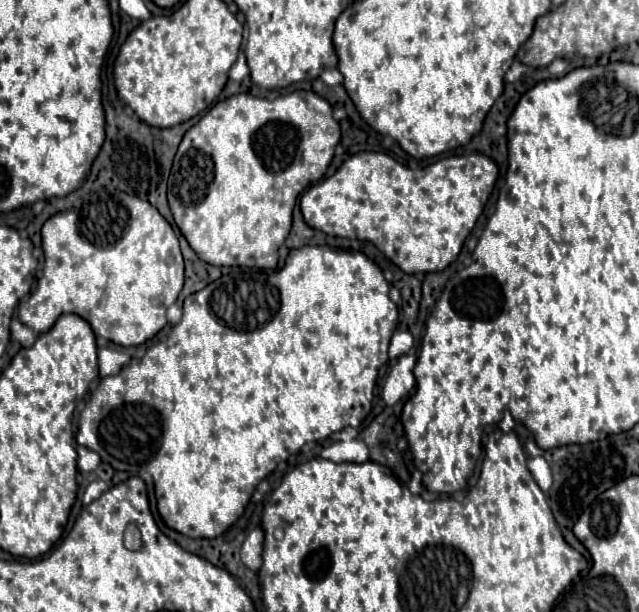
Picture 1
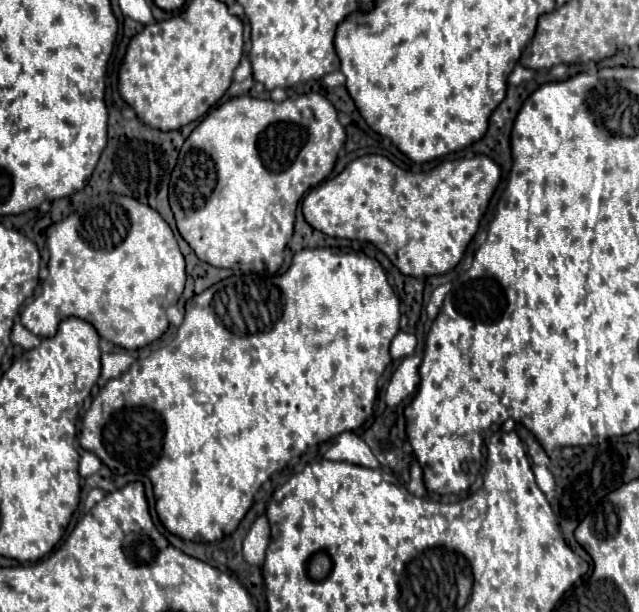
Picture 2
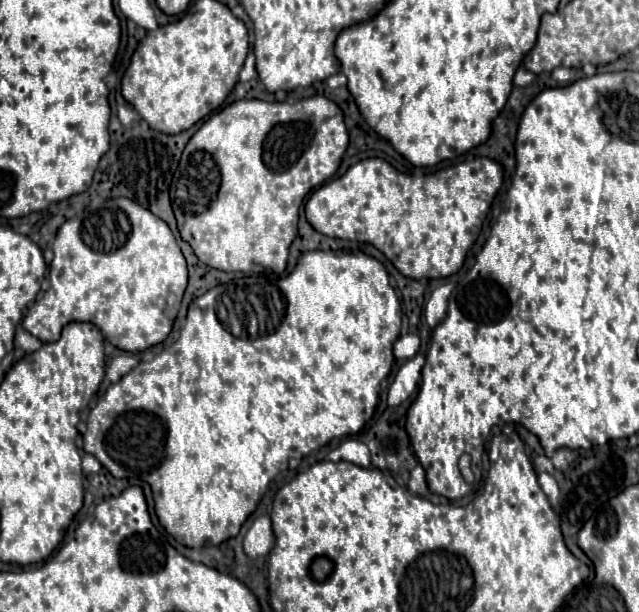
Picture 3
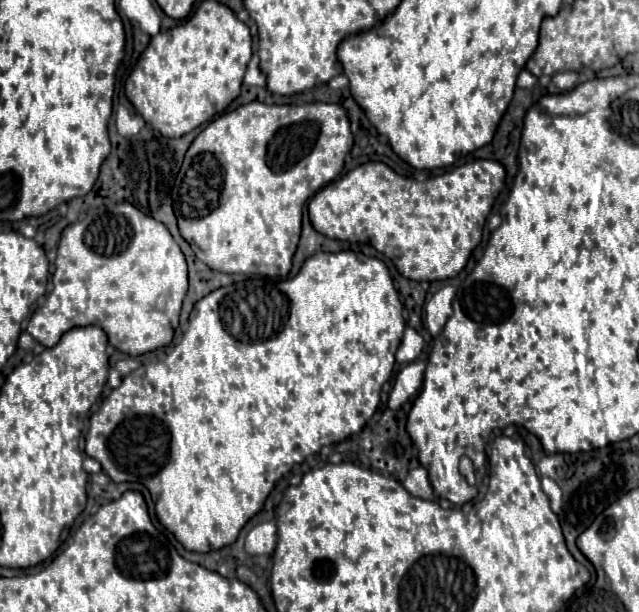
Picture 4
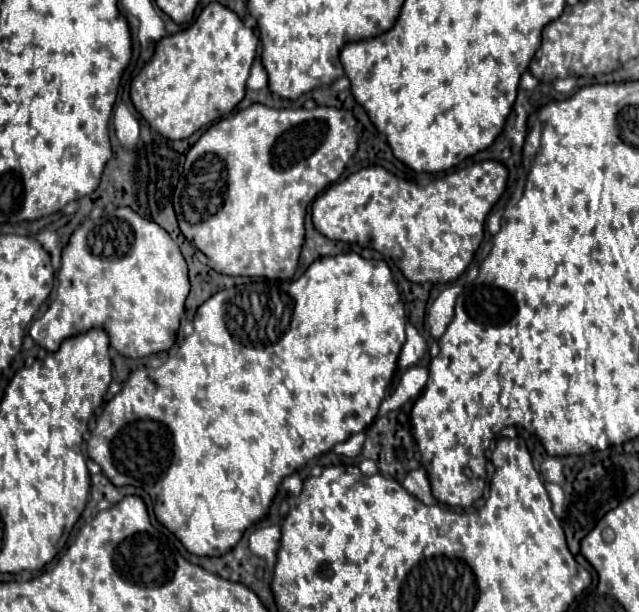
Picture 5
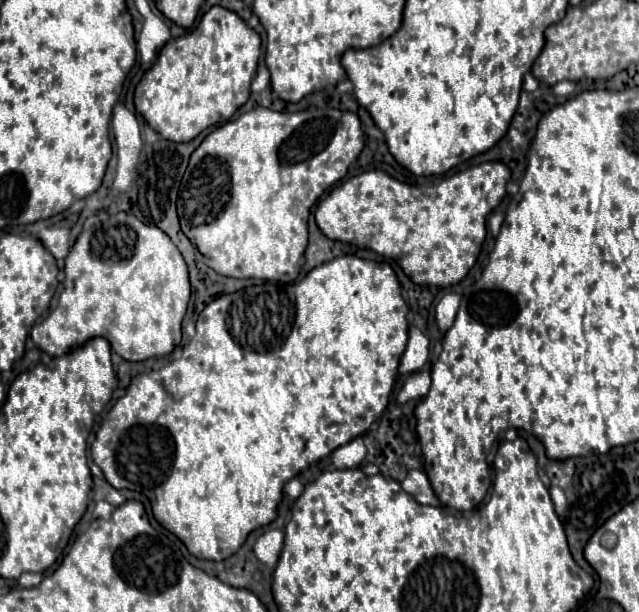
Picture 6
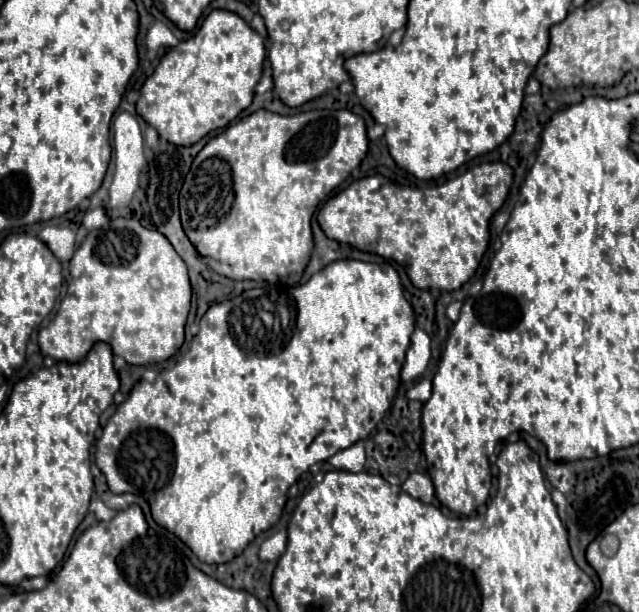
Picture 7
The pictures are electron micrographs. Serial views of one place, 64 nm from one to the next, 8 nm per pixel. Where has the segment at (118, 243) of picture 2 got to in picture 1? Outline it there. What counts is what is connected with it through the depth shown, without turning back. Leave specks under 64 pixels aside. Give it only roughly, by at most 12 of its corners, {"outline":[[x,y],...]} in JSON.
{"outline":[[104,190],[42,226],[44,270],[18,304],[138,346],[184,286],[178,238]]}

